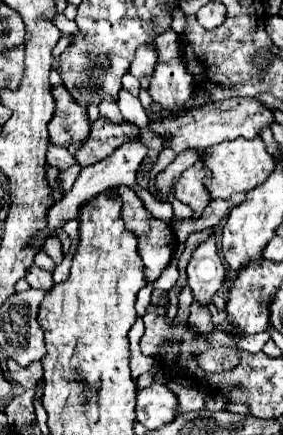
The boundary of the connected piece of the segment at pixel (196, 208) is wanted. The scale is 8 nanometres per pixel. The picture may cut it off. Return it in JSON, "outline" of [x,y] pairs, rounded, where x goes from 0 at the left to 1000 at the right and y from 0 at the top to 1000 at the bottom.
{"outline":[[[693,375],[693,379],[664,384],[657,393],[643,393],[636,411],[615,425],[622,457],[636,457],[643,467],[678,476],[686,503],[703,501],[721,476],[742,467],[735,434],[721,430],[728,407],[742,407],[742,393],[728,393],[728,384],[714,384],[714,375]]]}

